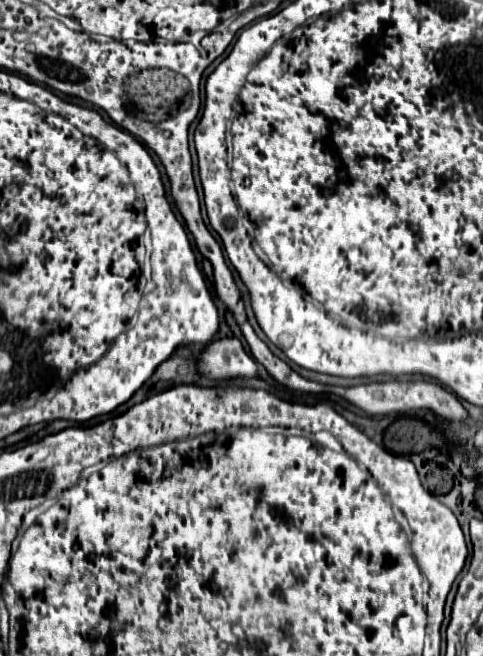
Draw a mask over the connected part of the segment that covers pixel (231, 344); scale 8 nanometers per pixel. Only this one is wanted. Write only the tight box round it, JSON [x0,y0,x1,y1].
[199,337,257,379]

